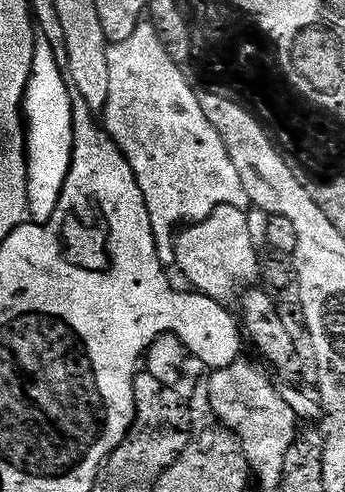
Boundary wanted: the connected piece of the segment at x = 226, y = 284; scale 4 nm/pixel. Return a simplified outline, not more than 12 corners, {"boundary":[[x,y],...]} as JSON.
{"boundary":[[235,207],[183,226],[177,270],[230,305],[259,282],[260,247]]}

